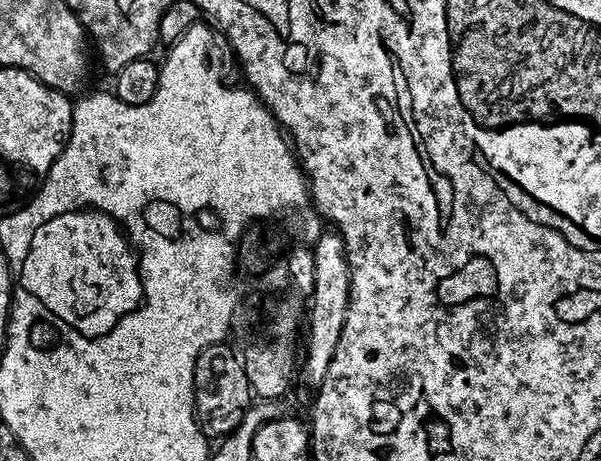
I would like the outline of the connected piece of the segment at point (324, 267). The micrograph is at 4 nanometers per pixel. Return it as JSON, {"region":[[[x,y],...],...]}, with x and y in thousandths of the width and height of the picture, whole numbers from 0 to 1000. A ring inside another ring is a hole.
{"region":[[[557,503],[534,508],[522,536],[522,573],[526,605],[516,644],[516,688],[512,707],[512,820],[519,833],[529,833],[542,816],[542,798],[549,798],[552,766],[569,720],[569,703],[579,675],[579,636],[582,633],[582,590],[579,555],[572,547],[572,523]],[[519,681],[519,692],[517,690]]]}

